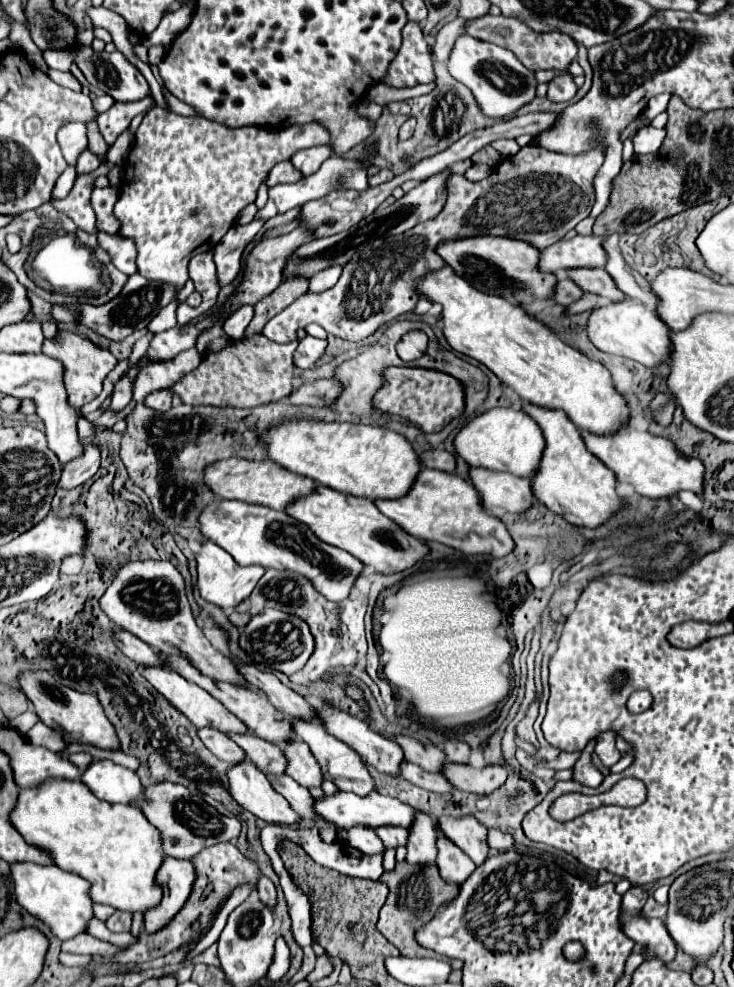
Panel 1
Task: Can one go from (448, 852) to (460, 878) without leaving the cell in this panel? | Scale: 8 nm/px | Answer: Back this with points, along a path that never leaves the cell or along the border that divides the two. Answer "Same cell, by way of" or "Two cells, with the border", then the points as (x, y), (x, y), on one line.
Same cell, by way of (448, 865)

